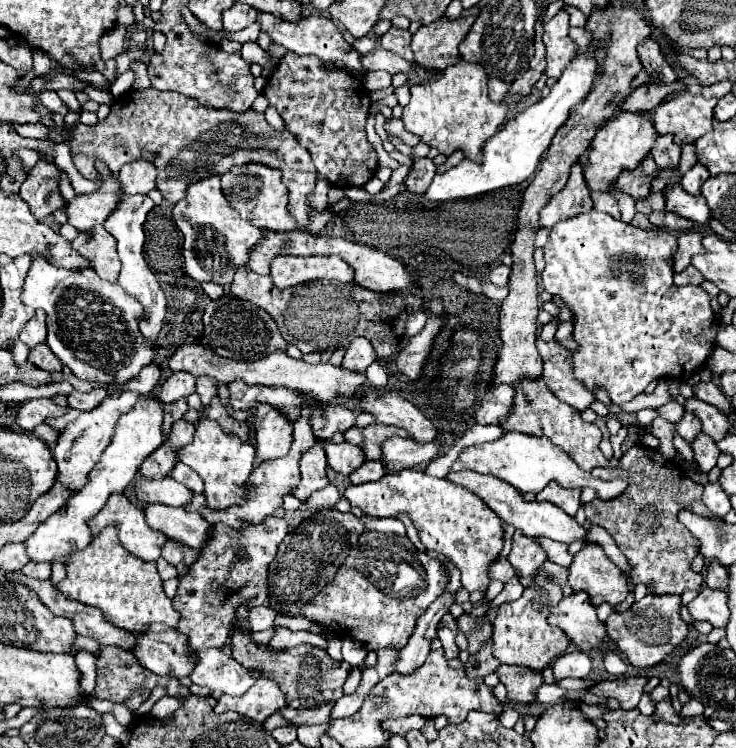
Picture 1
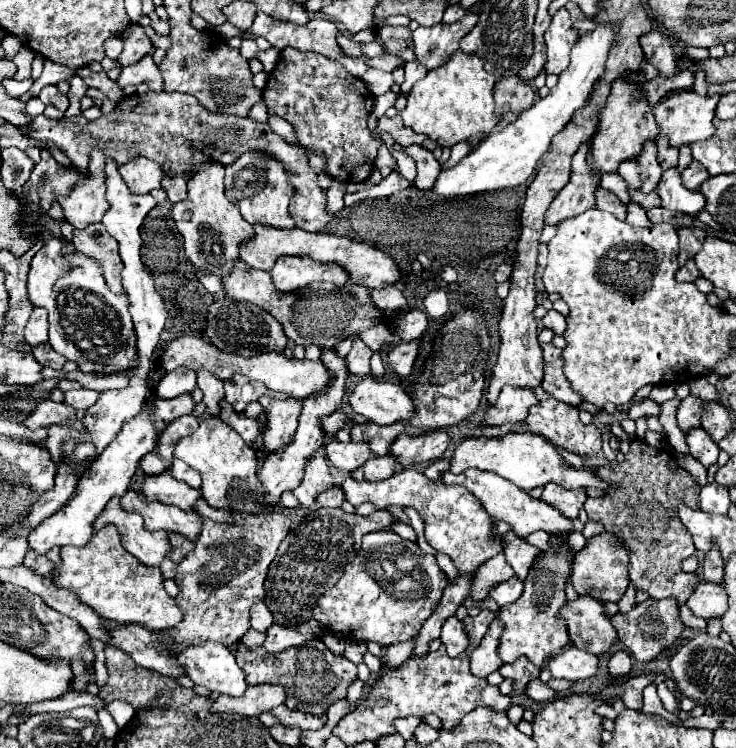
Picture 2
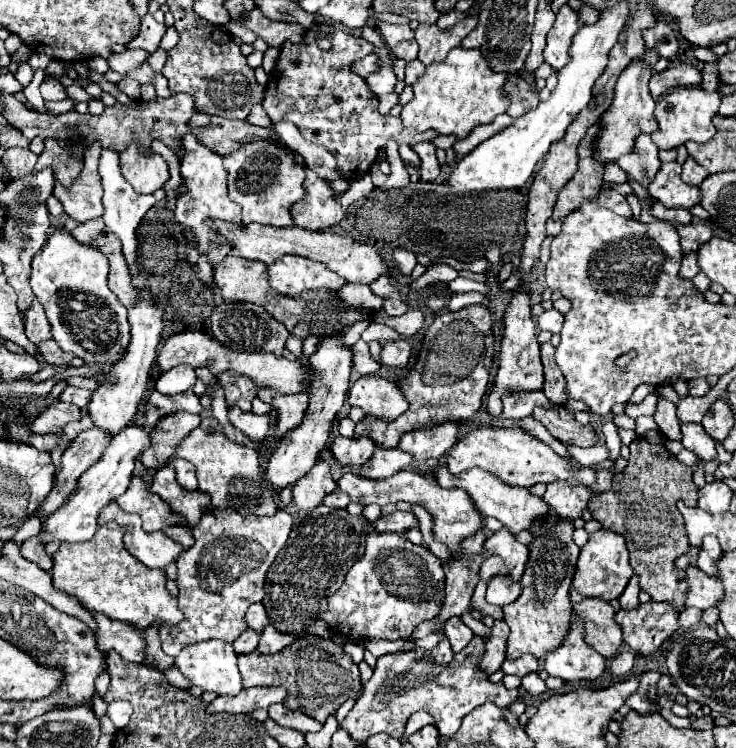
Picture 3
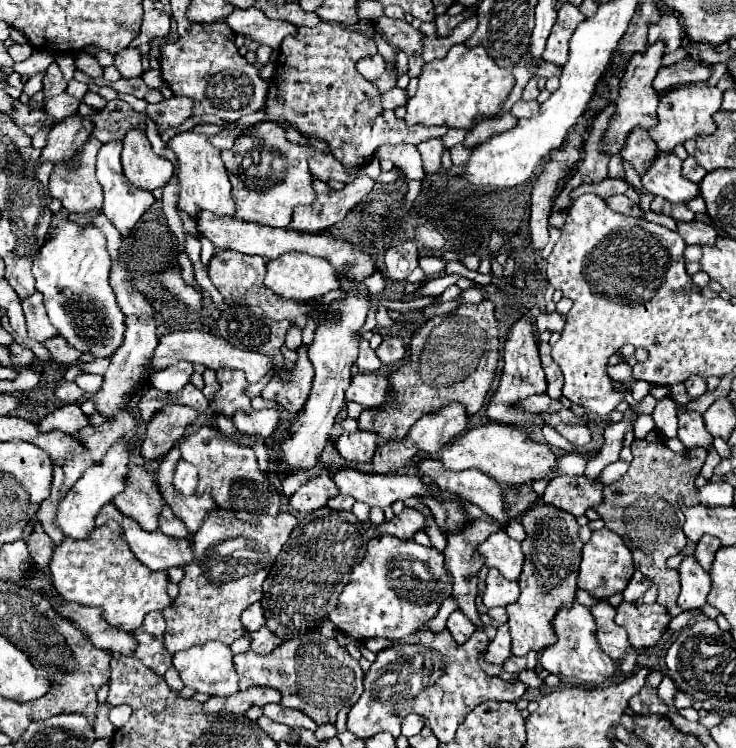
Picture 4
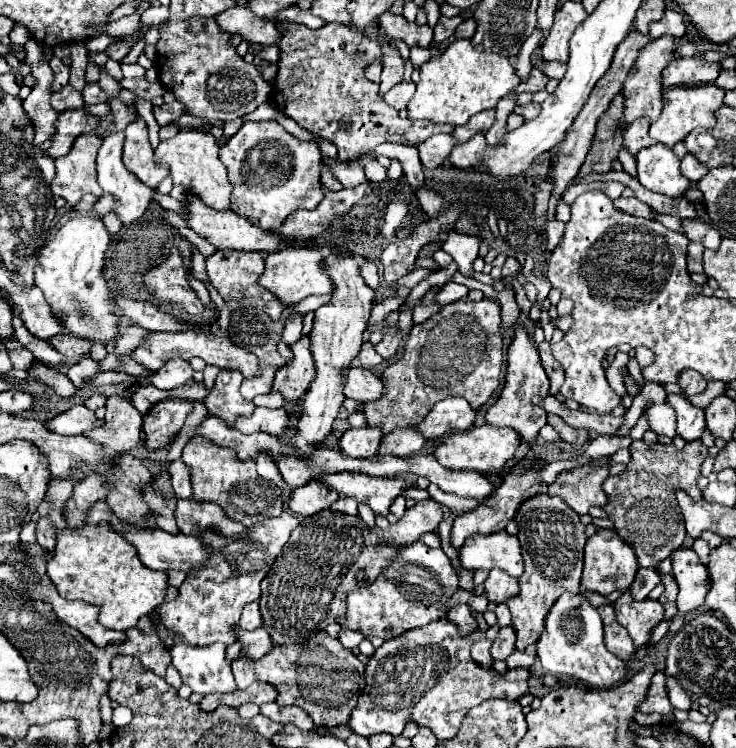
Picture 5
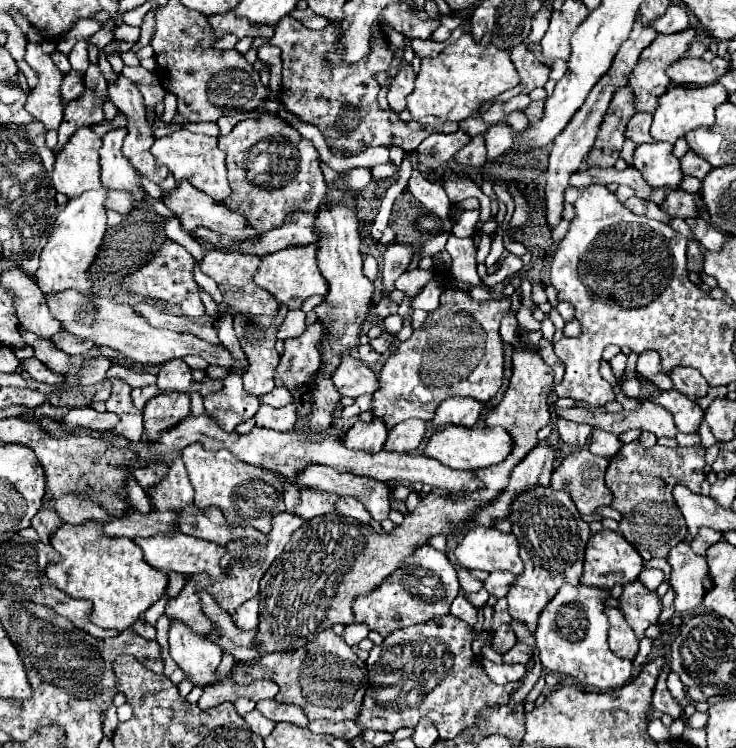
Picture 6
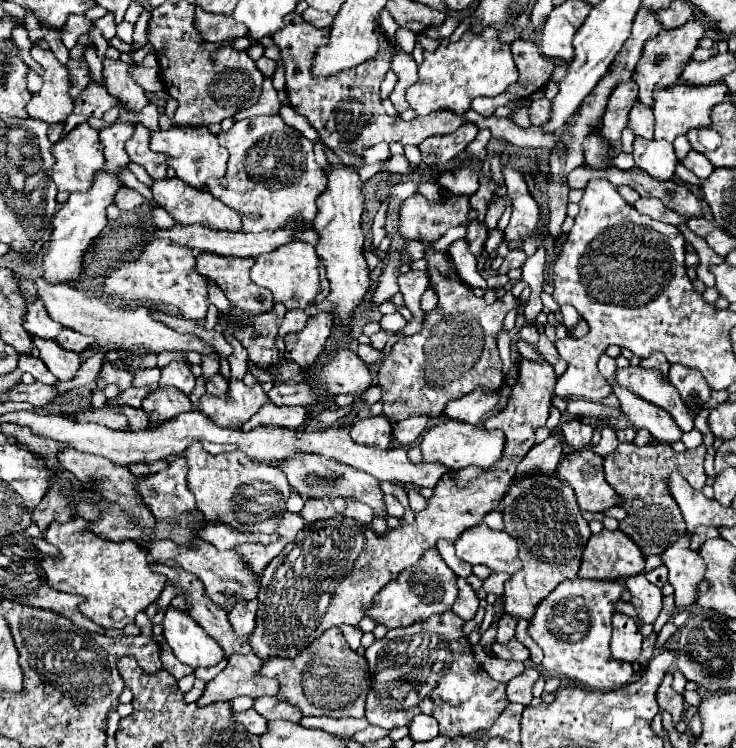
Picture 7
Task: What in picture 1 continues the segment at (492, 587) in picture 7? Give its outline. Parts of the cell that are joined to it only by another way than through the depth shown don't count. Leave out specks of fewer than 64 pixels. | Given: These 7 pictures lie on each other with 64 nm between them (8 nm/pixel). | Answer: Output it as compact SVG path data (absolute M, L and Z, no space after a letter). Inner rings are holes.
M514 576L514 578L510 578L506 584L504 584L504 588L502 588L502 592L494 598L494 602L492 602L492 606L502 606L504 602L512 602L512 600L518 600L520 596L522 596L522 592L524 592L524 586L520 584L520 580L518 580L518 576Z

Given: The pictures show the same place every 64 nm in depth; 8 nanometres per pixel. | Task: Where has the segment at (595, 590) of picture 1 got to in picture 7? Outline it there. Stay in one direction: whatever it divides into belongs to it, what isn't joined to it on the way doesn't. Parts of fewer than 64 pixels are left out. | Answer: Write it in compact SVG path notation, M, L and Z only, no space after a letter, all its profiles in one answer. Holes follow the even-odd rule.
M604 528L600 534L590 536L590 540L584 548L584 556L582 556L582 564L580 564L578 574L582 574L582 578L604 580L604 578L626 578L626 576L634 576L638 572L644 572L642 550L622 530L610 532Z

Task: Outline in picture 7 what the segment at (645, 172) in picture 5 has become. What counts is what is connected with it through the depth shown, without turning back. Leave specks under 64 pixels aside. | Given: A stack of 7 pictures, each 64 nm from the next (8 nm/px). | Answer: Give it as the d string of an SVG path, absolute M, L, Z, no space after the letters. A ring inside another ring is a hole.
M636 136L634 140L634 162L638 168L646 170L650 176L658 180L672 180L676 168L676 154L670 142L666 140L642 140Z

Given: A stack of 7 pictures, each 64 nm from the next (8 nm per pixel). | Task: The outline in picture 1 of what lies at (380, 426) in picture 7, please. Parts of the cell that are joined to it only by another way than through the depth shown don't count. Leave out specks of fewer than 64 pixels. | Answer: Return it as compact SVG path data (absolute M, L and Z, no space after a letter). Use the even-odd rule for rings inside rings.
M326 442L324 450L326 450L326 458L328 458L330 468L344 474L344 476L354 472L366 460L366 456L362 456L362 448L358 448L356 444L348 444L348 442L342 442L342 444Z

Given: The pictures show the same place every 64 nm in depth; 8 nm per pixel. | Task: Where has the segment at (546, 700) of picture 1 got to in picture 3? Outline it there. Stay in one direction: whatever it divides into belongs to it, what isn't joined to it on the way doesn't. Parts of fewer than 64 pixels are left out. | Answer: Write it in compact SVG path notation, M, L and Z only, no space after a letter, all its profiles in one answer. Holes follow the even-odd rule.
M526 674L522 678L522 688L526 688L532 694L542 694L548 689L545 681L538 674Z

